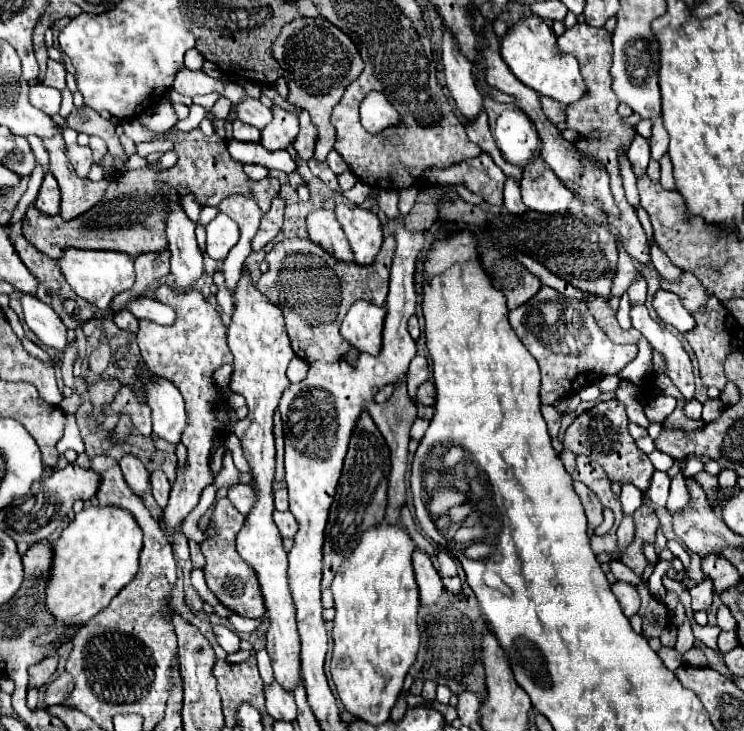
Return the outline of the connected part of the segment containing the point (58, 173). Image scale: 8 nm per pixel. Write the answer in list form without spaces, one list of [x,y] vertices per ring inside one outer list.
[[[46,138],[44,140],[46,150],[50,152],[50,172],[56,176],[62,192],[62,212],[60,216],[64,220],[74,220],[76,216],[88,212],[92,206],[96,206],[108,188],[108,182],[94,184],[84,178],[78,178],[74,170],[70,170],[70,162],[64,154],[64,140],[58,138]]]

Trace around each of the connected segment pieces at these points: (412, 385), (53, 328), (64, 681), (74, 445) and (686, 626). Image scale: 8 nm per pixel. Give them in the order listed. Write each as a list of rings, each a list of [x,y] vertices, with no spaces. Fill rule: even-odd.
[[[416,356],[410,362],[410,368],[408,368],[408,374],[406,376],[408,376],[408,396],[414,400],[418,386],[422,386],[428,380],[428,376],[430,376],[428,360],[424,356]]]
[[[22,294],[22,308],[28,328],[40,338],[40,342],[44,346],[64,352],[68,346],[68,338],[66,338],[68,328],[64,326],[60,316],[50,306],[46,306],[36,296],[30,294]]]
[[[62,672],[54,682],[48,684],[46,688],[46,704],[60,704],[64,698],[70,696],[70,692],[74,690],[74,678],[68,672]]]
[[[66,414],[66,420],[65,427],[69,428],[64,431],[63,437],[56,445],[56,449],[59,454],[63,454],[68,449],[72,449],[80,454],[85,451],[85,447],[76,422],[76,417],[74,414]]]
[[[686,616],[686,622],[684,624],[680,624],[678,626],[678,642],[676,642],[676,650],[680,652],[680,654],[684,654],[684,652],[688,652],[692,646],[694,646],[694,634],[692,634],[692,626],[690,626],[690,622],[688,622],[688,616]]]

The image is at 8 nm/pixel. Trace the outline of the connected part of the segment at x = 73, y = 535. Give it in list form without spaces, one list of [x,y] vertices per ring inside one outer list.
[[[90,506],[84,508],[62,530],[60,538],[52,542],[52,568],[46,582],[46,608],[54,616],[54,630],[38,634],[36,646],[58,642],[70,626],[84,626],[110,600],[134,578],[138,572],[138,554],[142,550],[142,532],[138,524],[126,514],[126,510],[114,510],[114,506]]]

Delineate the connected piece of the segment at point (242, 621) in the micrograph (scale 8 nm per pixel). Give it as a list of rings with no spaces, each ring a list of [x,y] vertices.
[[[232,614],[230,618],[230,624],[236,628],[236,632],[242,632],[242,634],[248,634],[252,630],[256,630],[260,626],[260,622],[264,622],[266,618],[244,618],[244,616],[238,616],[238,614]]]

